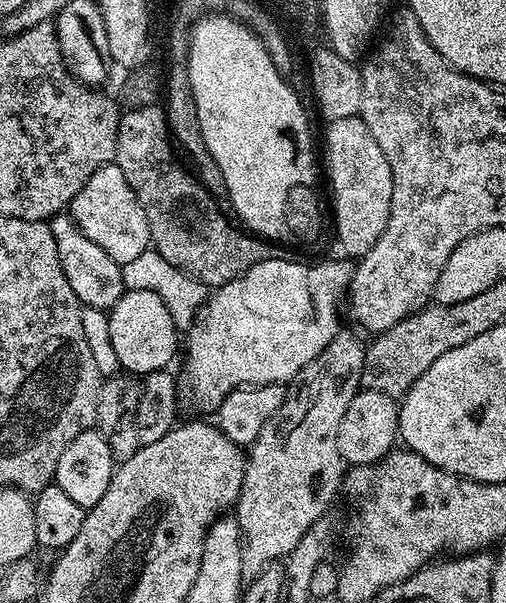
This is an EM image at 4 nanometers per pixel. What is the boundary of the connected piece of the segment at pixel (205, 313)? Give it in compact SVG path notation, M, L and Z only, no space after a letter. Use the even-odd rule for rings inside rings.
M288 257L262 261L238 277L215 288L196 321L187 328L188 344L183 344L184 371L188 374L188 395L200 411L215 413L222 401L238 387L261 387L267 383L289 384L342 329L342 304L352 284L353 264L347 258L325 263L291 263Z

